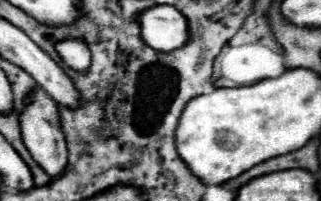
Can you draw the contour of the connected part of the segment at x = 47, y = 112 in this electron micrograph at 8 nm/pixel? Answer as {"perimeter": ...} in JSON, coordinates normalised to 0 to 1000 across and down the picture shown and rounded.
{"perimeter":[[[112,438],[87,488],[81,488],[81,537],[62,567],[62,627],[69,627],[69,687],[100,766],[100,786],[125,816],[125,836],[168,896],[193,876],[193,846],[206,846],[212,766],[206,766],[206,697],[199,657],[187,627],[187,577],[181,577],[181,527],[174,507],[131,448]]]}

